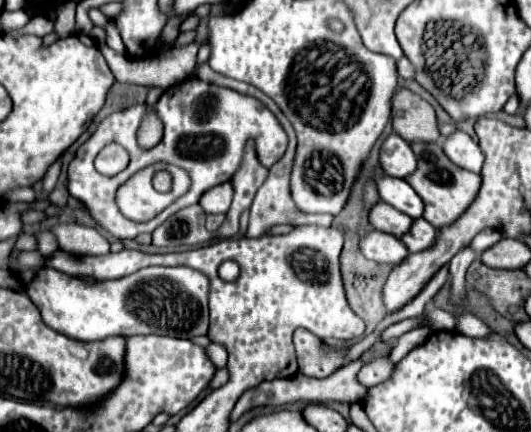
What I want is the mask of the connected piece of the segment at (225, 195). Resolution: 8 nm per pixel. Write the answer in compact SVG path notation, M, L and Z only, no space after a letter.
M223 183L223 185L217 185L213 189L209 189L199 205L205 209L205 213L227 213L229 205L231 205L231 197L233 197L233 189L229 183Z

